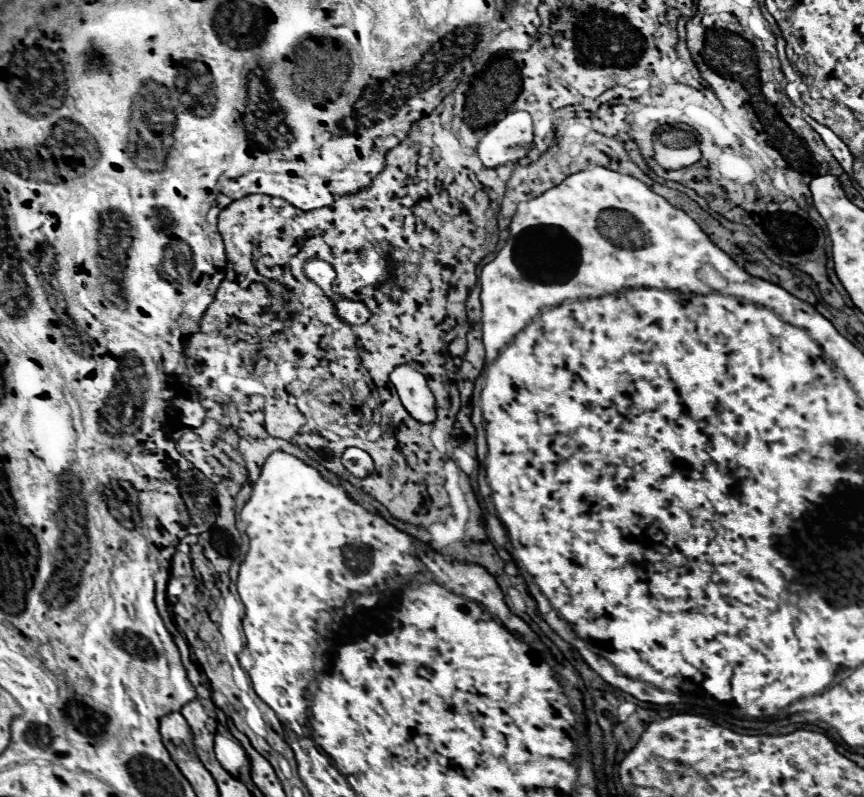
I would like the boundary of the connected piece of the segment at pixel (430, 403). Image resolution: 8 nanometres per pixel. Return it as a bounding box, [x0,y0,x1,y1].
[390,365,436,423]

